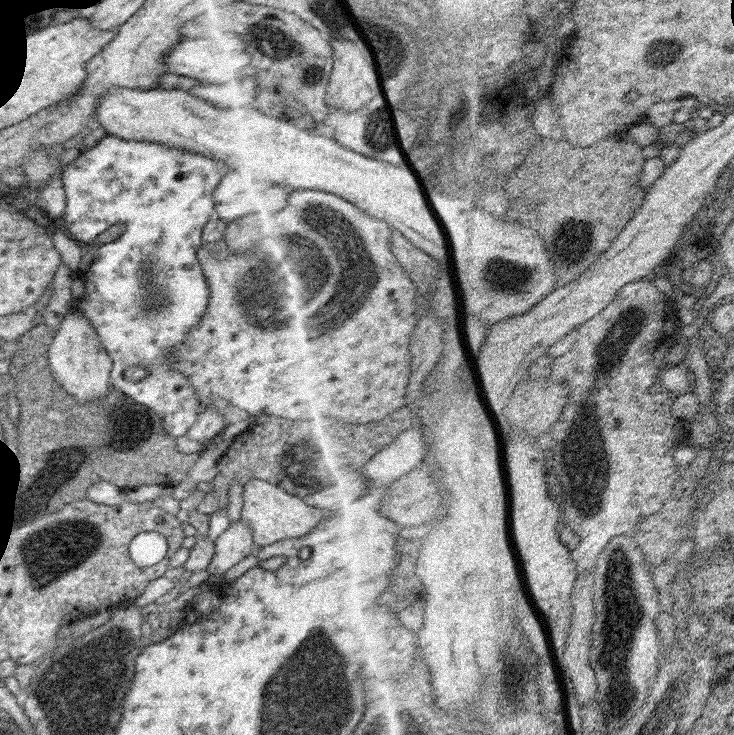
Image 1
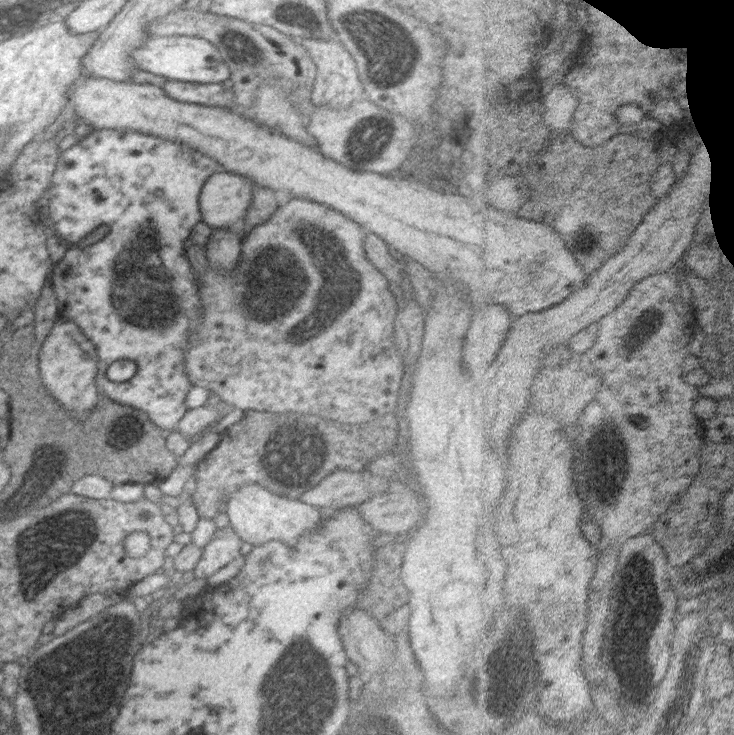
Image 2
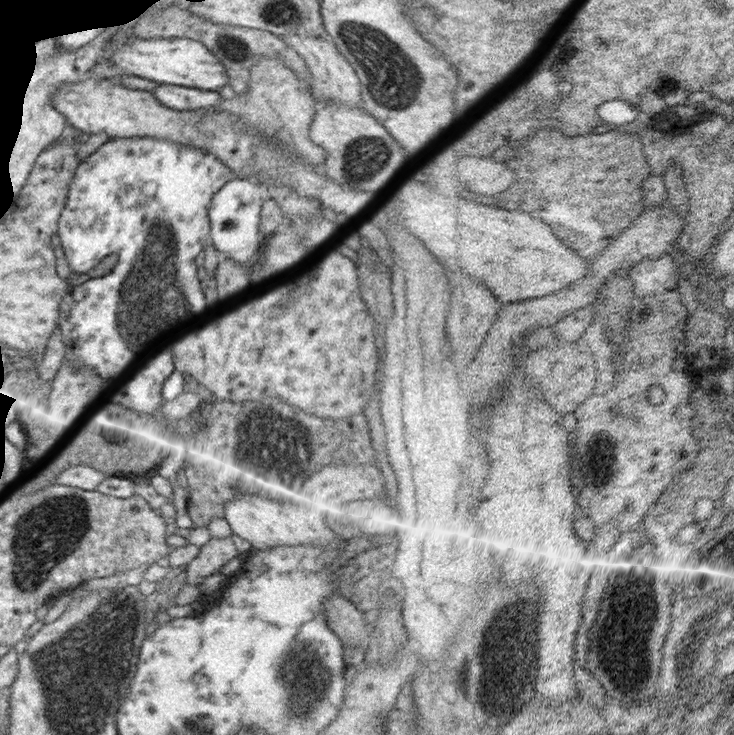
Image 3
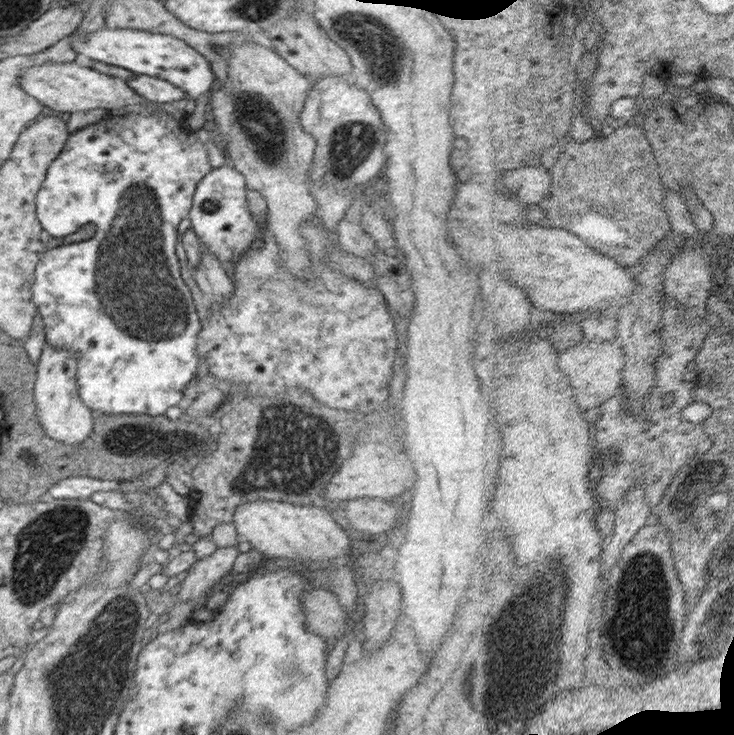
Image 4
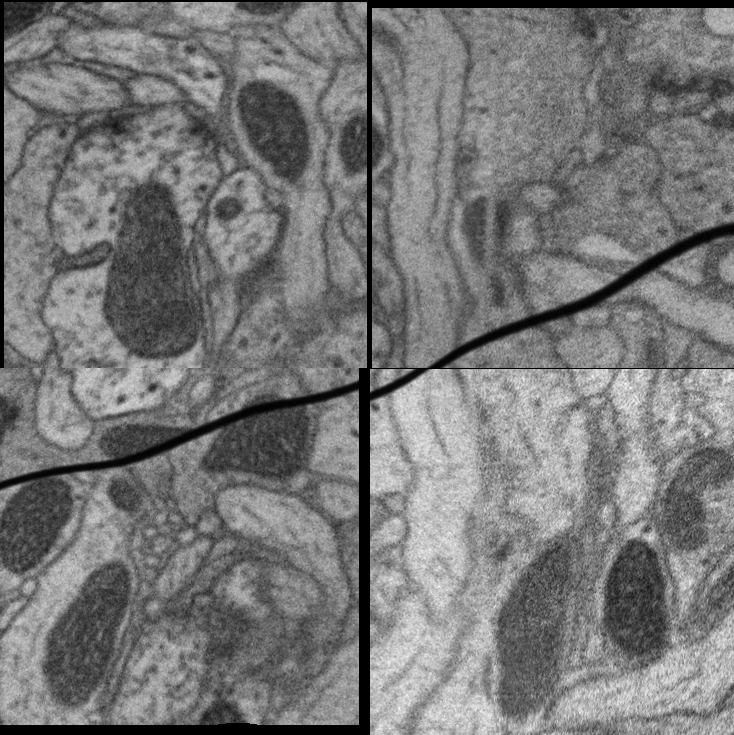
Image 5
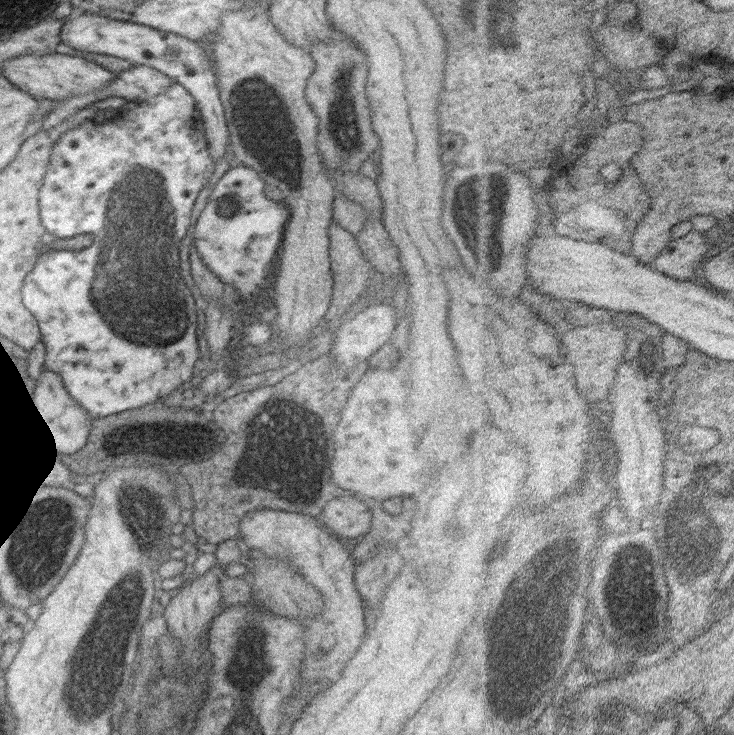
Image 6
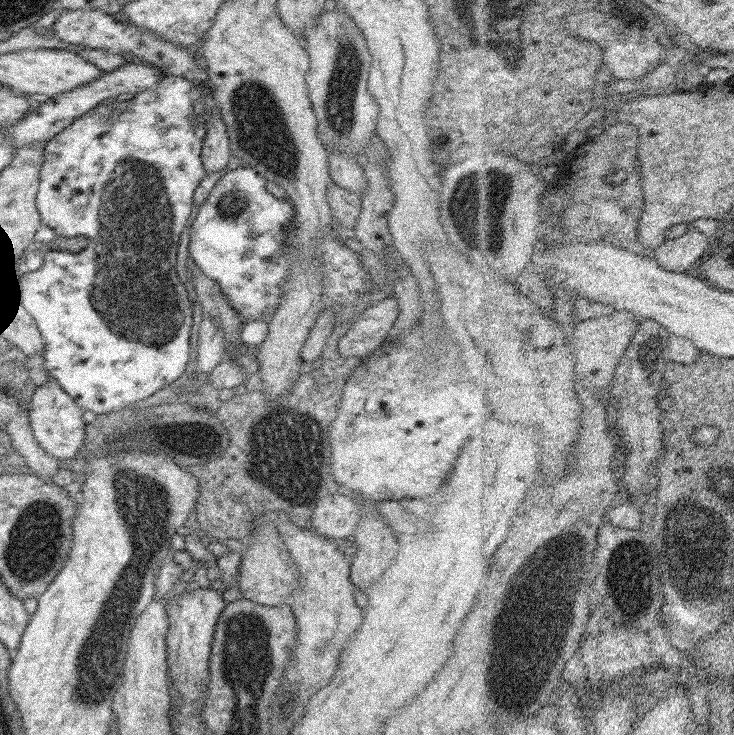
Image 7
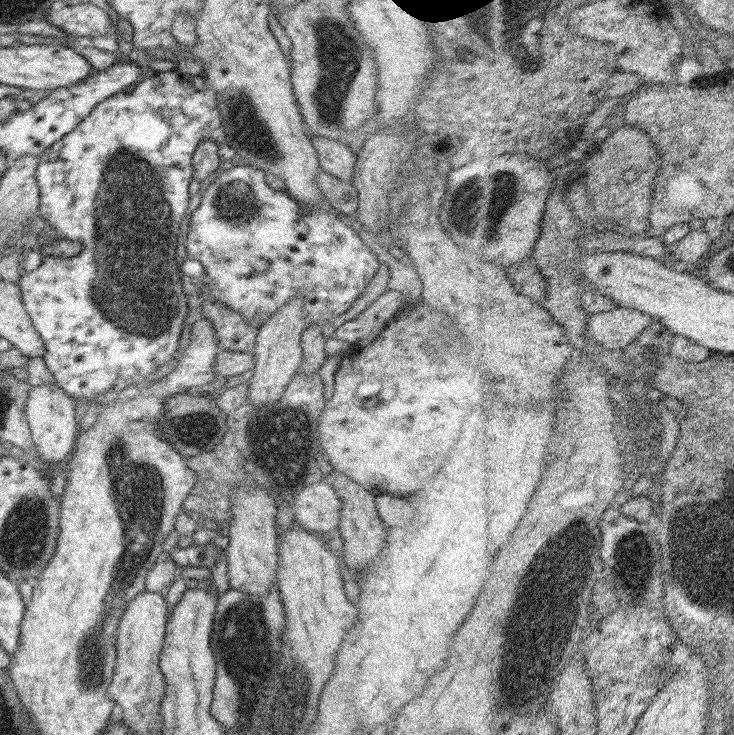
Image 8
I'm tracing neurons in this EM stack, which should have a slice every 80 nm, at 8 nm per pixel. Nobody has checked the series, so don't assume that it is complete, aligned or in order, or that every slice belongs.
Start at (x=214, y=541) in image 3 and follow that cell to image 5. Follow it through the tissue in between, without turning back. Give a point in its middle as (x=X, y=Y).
(x=182, y=566)

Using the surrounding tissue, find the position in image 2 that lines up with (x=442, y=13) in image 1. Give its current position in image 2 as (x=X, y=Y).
(x=449, y=15)

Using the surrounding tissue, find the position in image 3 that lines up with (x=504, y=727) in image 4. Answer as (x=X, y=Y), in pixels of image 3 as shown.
(x=496, y=720)

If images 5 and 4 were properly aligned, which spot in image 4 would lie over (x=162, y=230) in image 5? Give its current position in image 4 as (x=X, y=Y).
(x=147, y=218)

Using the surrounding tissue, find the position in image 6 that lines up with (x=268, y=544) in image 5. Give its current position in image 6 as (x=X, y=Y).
(x=288, y=564)

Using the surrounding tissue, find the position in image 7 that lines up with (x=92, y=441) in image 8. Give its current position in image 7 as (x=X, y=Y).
(x=96, y=450)

